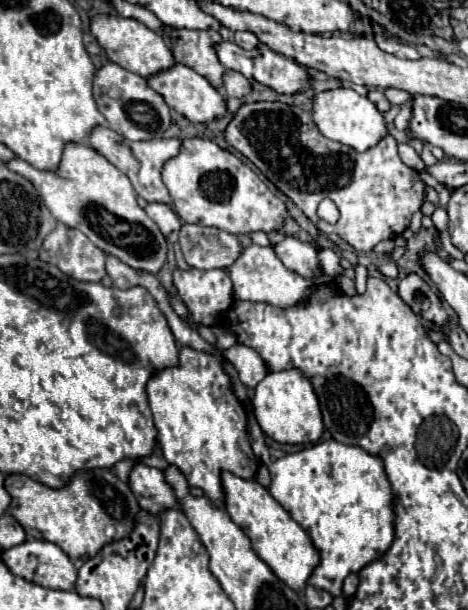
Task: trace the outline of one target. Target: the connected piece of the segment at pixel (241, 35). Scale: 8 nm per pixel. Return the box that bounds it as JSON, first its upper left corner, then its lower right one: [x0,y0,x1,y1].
[235,30,259,50]

